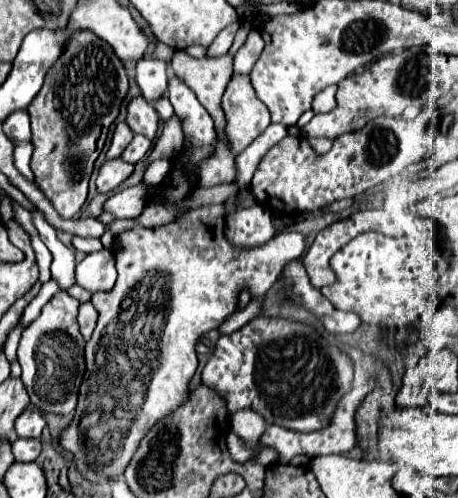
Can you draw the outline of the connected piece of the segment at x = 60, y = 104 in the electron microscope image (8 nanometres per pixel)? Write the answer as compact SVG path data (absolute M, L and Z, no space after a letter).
M80 31L70 39L66 53L52 67L44 87L28 105L34 153L30 169L34 183L64 219L80 213L88 197L88 181L94 161L106 145L110 125L120 113L122 99L128 95L128 77L114 49Z

